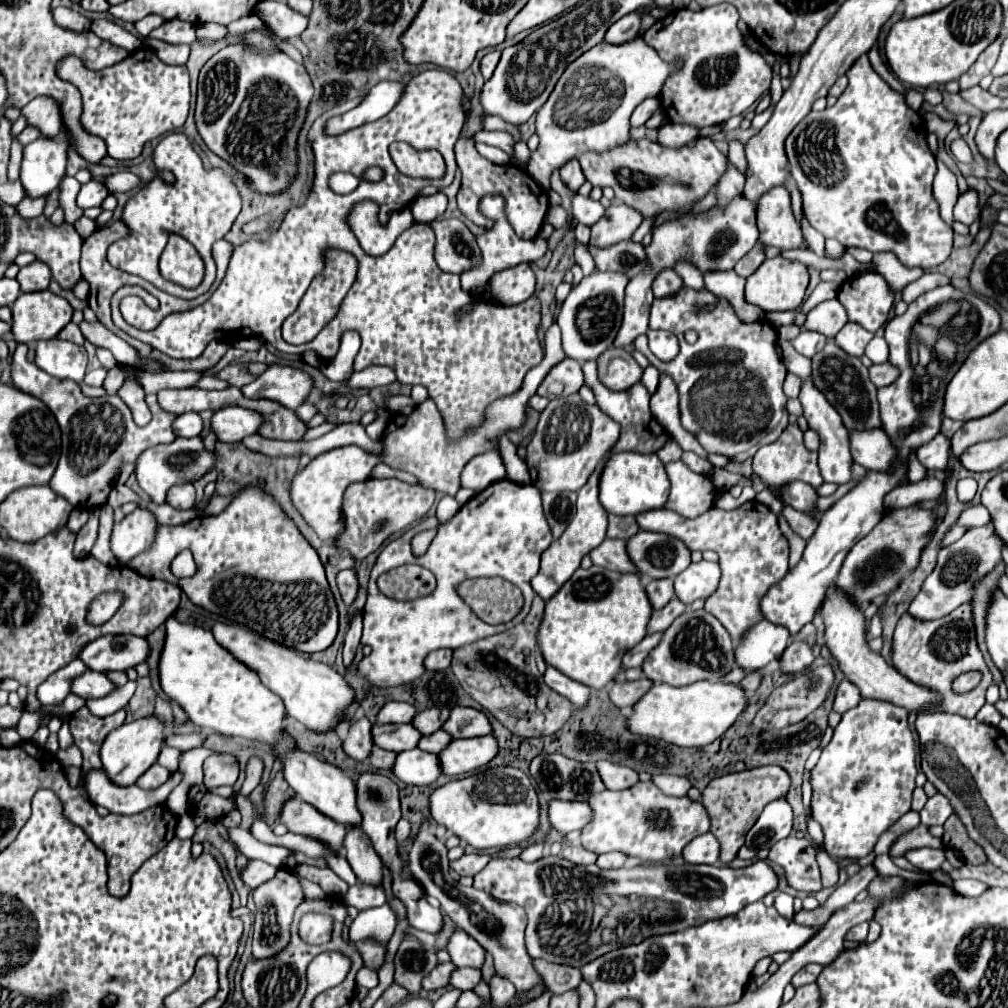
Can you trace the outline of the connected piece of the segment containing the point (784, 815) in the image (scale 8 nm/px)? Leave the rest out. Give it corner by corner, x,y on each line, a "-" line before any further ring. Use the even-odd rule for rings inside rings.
778,798
776,802
770,802
758,822
752,826
752,830
746,836
746,846
758,852
758,858
766,858
770,848
778,842
790,836
792,832
792,806
786,798

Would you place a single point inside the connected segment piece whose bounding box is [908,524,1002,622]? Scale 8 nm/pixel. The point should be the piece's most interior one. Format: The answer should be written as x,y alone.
959,565

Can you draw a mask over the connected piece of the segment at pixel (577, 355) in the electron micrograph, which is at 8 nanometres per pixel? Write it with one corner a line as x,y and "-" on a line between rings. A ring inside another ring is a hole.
596,270
588,278
584,278
576,288
572,288
568,298
560,306
556,318
556,324
562,328
562,344
568,358
574,358
582,364
588,360
596,360
608,346
612,346
622,322
624,288
628,282
630,278
626,274

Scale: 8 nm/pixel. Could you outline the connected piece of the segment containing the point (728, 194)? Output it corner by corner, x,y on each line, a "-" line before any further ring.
728,164
726,174
718,182
718,204
730,202
736,194
742,192
742,188
744,188
744,176
732,164

